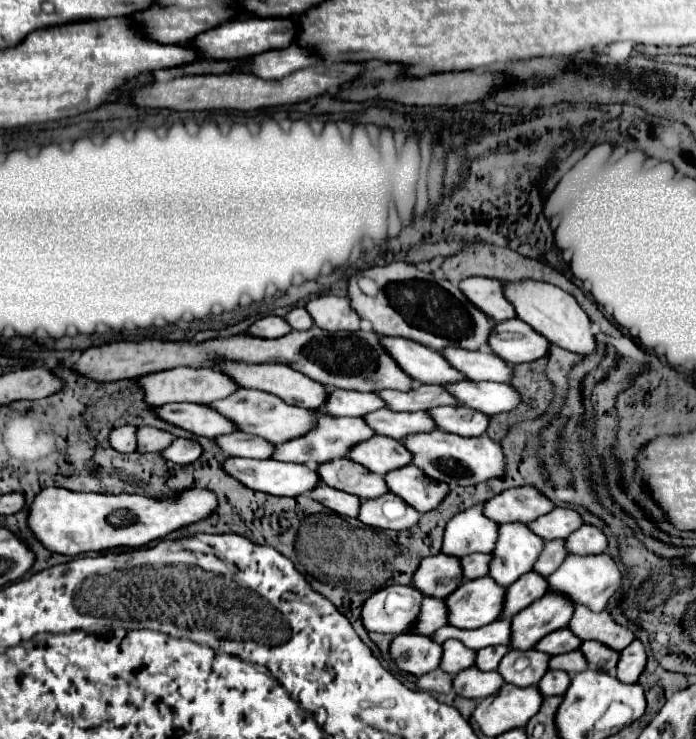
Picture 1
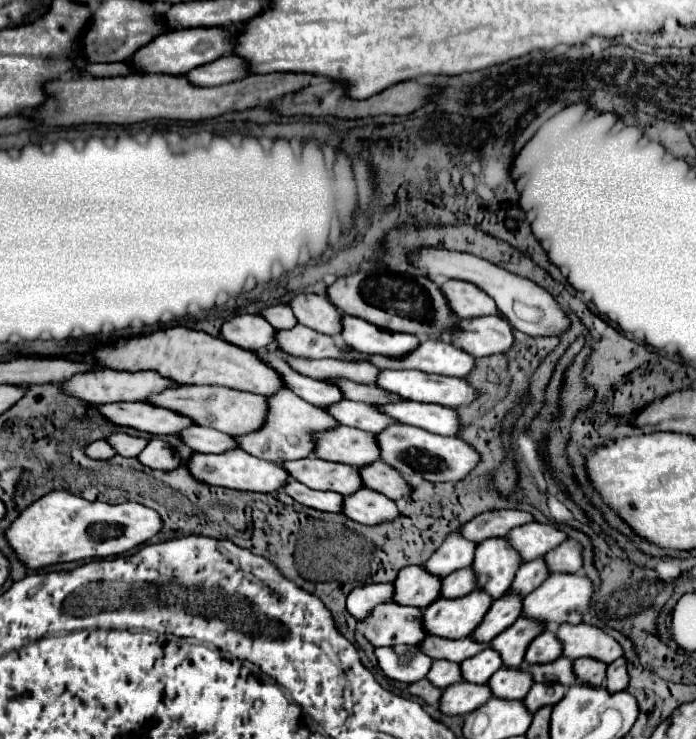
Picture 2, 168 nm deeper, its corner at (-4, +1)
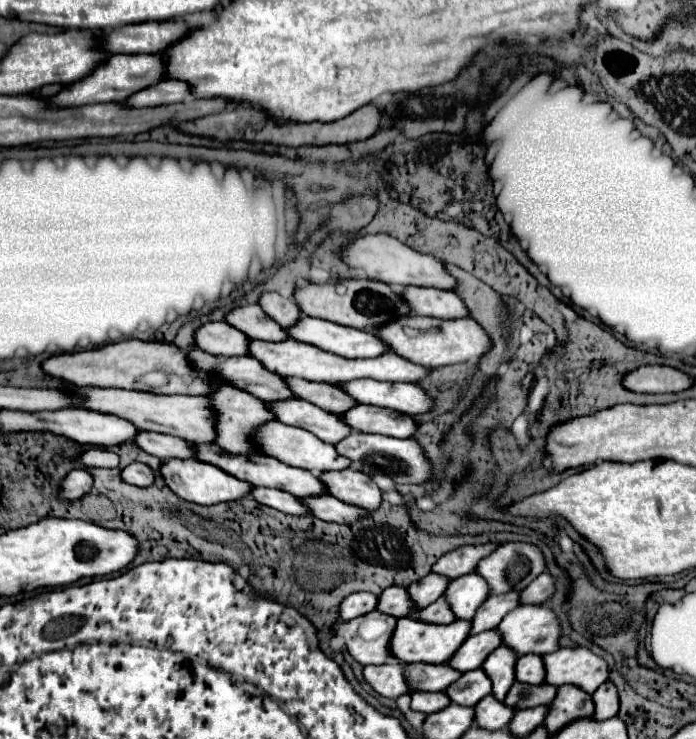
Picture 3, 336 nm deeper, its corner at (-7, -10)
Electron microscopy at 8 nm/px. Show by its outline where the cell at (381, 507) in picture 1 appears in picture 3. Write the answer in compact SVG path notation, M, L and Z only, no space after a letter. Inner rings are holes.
M318 495L318 499L300 499L300 503L308 507L314 517L322 521L334 521L334 523L354 523L362 517L364 511L360 507L342 503L330 495Z

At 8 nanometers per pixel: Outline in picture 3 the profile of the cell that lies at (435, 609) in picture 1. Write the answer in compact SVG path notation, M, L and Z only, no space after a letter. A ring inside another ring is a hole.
M370 611L370 615L360 615L358 619L334 623L334 635L344 637L348 653L360 665L382 665L396 661L388 651L394 627L394 617Z

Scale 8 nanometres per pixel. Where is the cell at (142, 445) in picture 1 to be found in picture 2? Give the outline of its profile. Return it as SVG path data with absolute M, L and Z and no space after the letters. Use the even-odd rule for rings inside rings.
M123 432L111 434L107 440L117 450L117 454L121 454L121 456L139 456L143 452L143 448L147 446L147 442L149 442L145 438L129 436L129 434L123 434Z

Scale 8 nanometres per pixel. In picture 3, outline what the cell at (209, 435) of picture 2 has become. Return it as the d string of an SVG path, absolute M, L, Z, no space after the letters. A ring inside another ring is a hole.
M142 431L140 435L134 435L134 441L132 443L138 449L142 449L144 453L150 453L150 455L162 459L162 461L168 461L172 457L178 457L178 459L194 459L192 443L190 441L184 441L184 439L170 437L170 435Z

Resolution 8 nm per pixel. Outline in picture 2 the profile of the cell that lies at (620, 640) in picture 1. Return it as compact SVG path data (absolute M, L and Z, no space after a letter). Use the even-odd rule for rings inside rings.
M563 624L563 628L559 628L555 634L563 642L563 656L571 660L591 656L611 664L623 656L623 646L593 624Z

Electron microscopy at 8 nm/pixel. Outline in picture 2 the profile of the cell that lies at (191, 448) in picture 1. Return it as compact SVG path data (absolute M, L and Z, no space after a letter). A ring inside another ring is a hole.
M157 438L147 444L139 460L149 468L159 468L159 470L175 470L181 466L181 458L175 454L175 450L167 442Z

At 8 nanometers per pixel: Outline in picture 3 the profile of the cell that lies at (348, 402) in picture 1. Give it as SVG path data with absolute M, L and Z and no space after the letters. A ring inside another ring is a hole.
M190 345L186 349L186 357L190 357L194 369L200 369L206 375L214 375L218 379L232 377L232 387L248 391L250 395L258 395L258 399L262 401L278 401L294 397L280 375L266 371L252 357L220 359L218 355L206 355L196 345Z

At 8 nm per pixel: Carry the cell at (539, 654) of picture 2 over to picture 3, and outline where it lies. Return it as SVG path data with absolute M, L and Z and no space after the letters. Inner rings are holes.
M524 655L516 659L516 681L524 683L542 683L544 681L544 665L542 657L536 655Z

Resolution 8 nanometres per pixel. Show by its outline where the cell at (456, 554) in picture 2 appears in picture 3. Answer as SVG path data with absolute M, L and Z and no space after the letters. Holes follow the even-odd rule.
M434 573L426 575L426 577L420 579L418 583L412 583L412 585L408 587L408 595L410 595L412 603L414 603L414 609L420 611L422 607L428 607L430 603L434 603L434 601L444 593L446 585L448 585L446 577L434 575Z

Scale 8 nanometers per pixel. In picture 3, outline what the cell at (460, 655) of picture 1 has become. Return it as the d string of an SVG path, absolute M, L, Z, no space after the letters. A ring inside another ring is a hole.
M414 691L412 693L412 703L410 707L414 711L420 711L424 715L430 715L430 713L436 713L436 711L442 711L444 707L450 705L450 699L444 691L438 691L438 693L424 693L424 691Z

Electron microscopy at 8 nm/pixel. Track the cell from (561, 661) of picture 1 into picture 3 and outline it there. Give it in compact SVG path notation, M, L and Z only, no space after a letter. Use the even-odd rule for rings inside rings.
M516 681L510 687L504 703L506 703L506 707L518 711L518 709L530 709L530 707L538 707L538 705L548 705L554 699L554 695L556 695L556 687L550 687L546 683L528 685L528 683Z

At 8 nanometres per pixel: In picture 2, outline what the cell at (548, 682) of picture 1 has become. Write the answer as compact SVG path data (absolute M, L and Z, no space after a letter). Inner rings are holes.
M533 684L529 694L523 698L523 704L527 706L527 710L535 712L547 704L557 704L561 698L565 696L565 686L563 684Z

